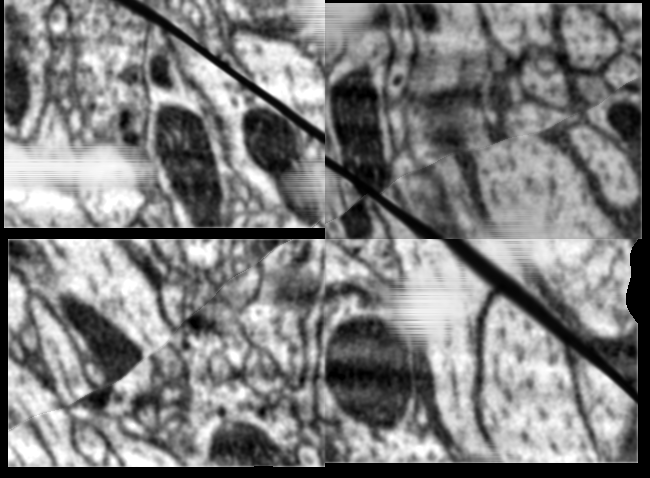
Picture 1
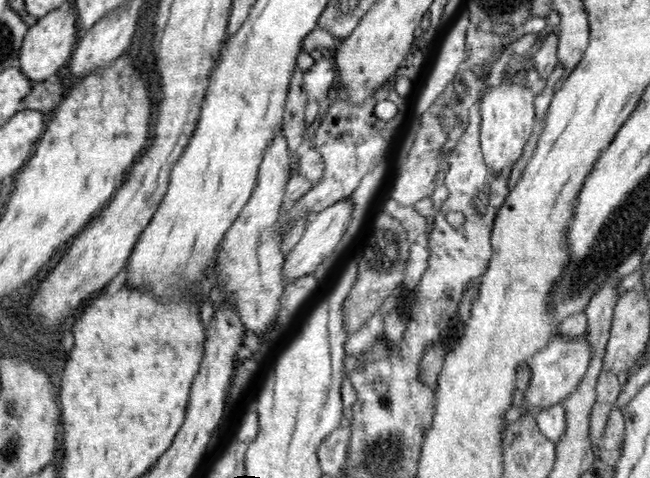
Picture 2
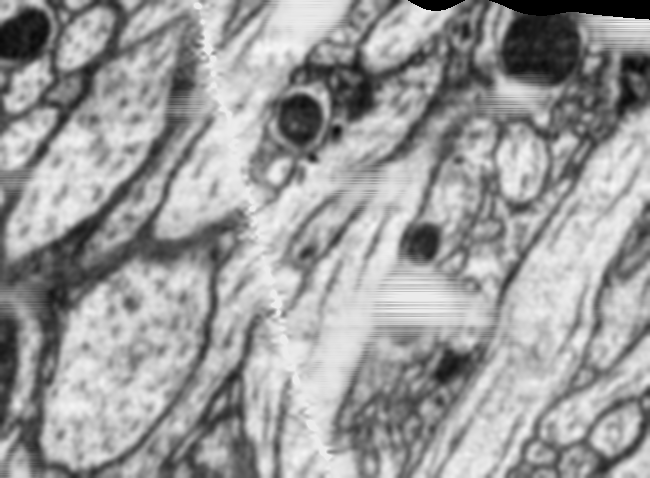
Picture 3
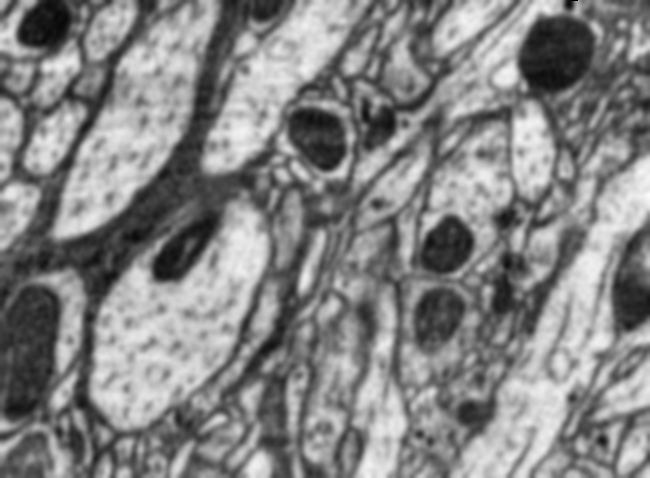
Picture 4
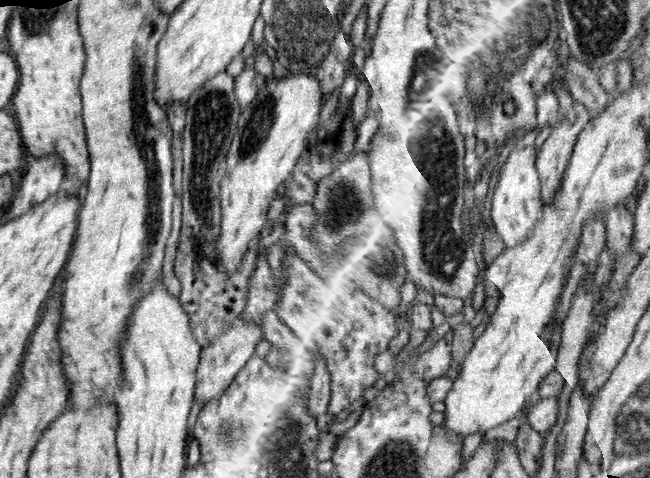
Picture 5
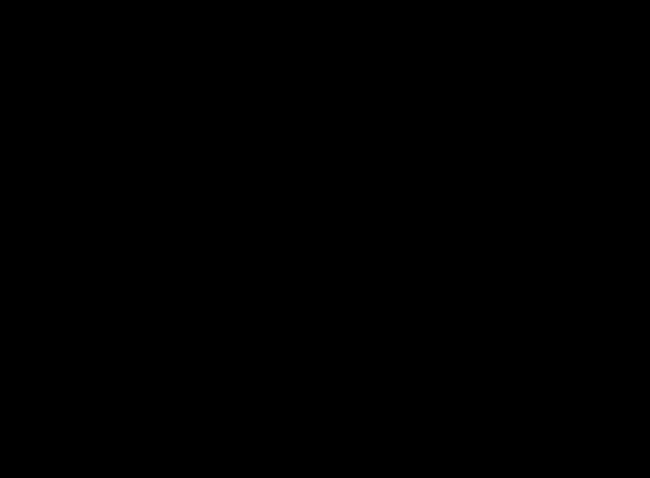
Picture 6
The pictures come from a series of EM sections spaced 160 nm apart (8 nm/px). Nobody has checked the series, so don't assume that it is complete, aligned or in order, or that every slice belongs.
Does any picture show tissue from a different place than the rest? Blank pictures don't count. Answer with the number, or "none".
none

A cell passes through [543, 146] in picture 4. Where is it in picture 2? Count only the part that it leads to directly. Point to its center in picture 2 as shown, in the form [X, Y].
[507, 115]

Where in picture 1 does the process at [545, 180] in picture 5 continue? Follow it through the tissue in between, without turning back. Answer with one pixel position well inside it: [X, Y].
[52, 144]

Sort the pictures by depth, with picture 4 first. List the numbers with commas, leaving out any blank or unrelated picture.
4, 3, 2, 1, 5

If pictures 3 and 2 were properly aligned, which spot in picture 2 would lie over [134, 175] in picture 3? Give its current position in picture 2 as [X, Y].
[139, 160]

